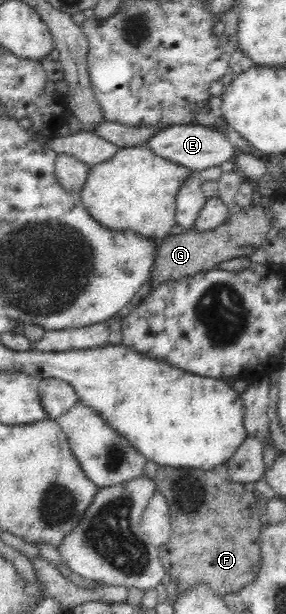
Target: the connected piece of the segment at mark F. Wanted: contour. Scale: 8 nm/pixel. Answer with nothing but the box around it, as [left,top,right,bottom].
[155,463,263,598]

